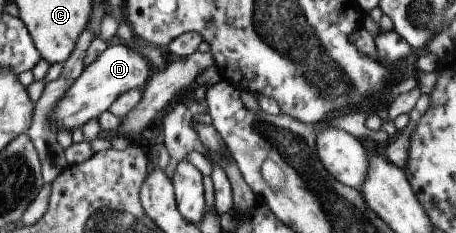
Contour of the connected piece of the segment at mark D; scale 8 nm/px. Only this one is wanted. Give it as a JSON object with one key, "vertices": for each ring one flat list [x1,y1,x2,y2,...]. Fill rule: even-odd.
{"vertices":[[111,45,97,57,89,60,79,77,67,88,64,96,53,106,54,125,61,130,71,132,85,125,91,119,97,119,111,105,111,102,124,91,141,89,153,68,146,58,134,52,131,46]]}

